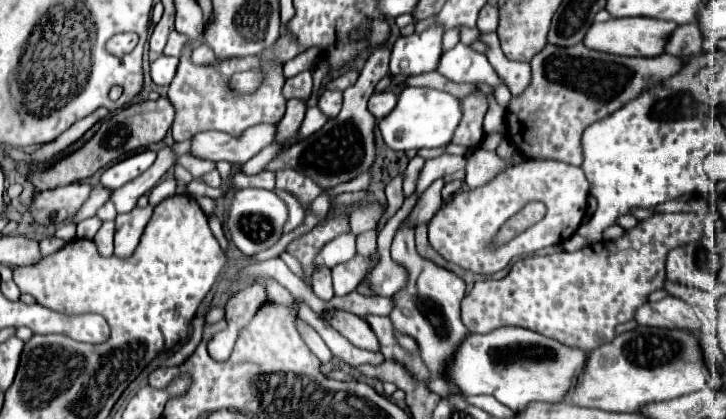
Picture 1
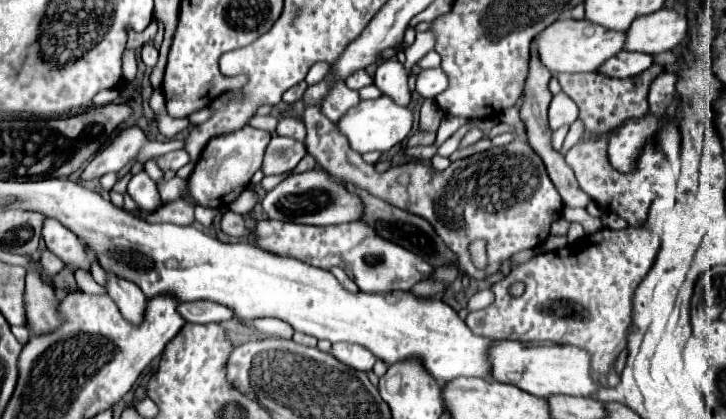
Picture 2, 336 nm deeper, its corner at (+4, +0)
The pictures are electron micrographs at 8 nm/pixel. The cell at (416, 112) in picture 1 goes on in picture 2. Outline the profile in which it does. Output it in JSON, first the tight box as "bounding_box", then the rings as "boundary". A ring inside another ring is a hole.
{"bounding_box":[337,95,415,153],"boundary":[[[383,95],[379,99],[363,101],[357,107],[353,107],[353,111],[349,111],[345,119],[337,123],[337,127],[349,139],[351,149],[359,153],[367,153],[367,151],[389,151],[393,145],[399,145],[403,139],[411,135],[413,121],[415,121],[413,111],[409,107],[397,105],[393,103],[391,97]]]}

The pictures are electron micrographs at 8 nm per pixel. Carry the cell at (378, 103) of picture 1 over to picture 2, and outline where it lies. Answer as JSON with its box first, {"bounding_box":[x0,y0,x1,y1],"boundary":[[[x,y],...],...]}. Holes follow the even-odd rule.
{"bounding_box":[321,83,361,121],"boundary":[[[335,83],[327,95],[325,101],[321,101],[321,111],[331,119],[331,121],[339,121],[351,107],[359,105],[361,97],[357,91],[347,89],[345,83]]]}

